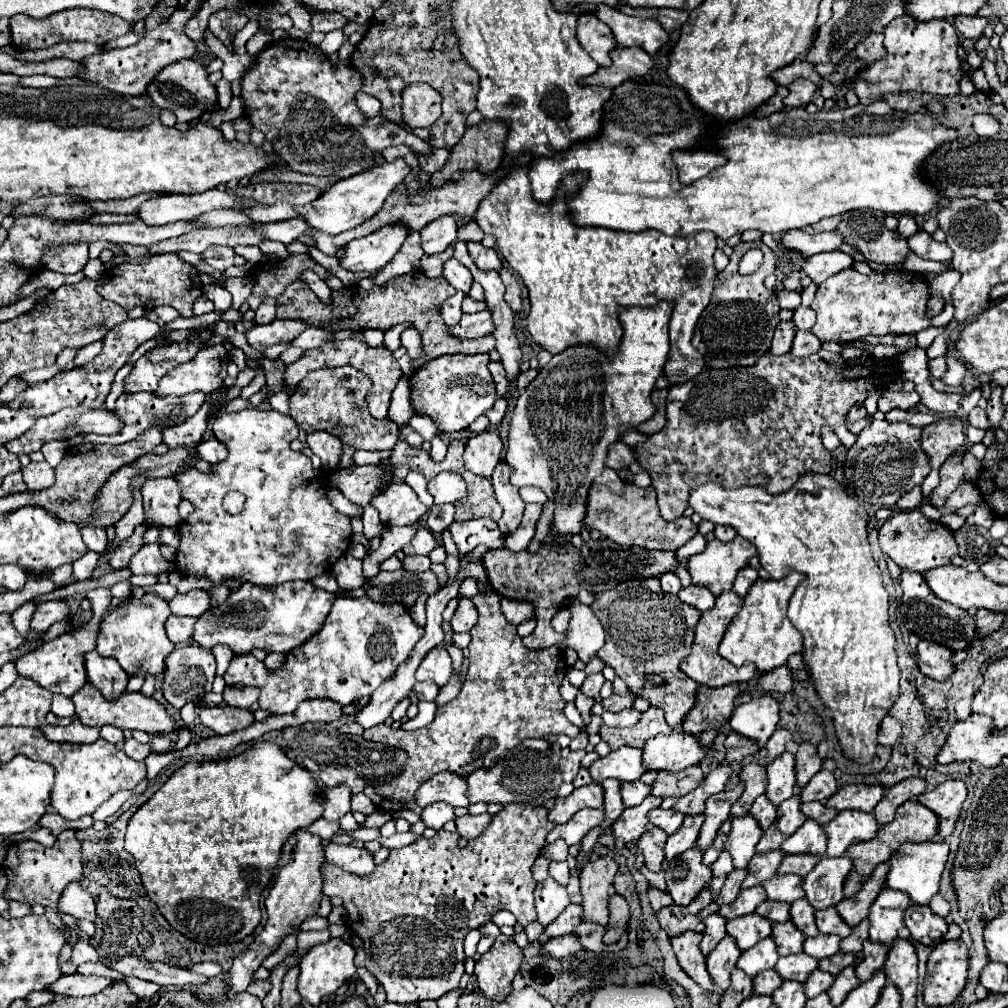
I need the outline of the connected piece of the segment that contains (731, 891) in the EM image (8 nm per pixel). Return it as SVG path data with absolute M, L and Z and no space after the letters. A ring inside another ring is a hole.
M733 870L733 872L727 876L727 880L725 880L721 892L719 892L719 898L717 898L715 902L711 902L711 904L699 914L699 918L707 918L707 916L715 914L723 904L731 904L731 902L737 898L737 894L739 894L739 888L741 888L741 882L745 880L745 876L747 876L747 870Z

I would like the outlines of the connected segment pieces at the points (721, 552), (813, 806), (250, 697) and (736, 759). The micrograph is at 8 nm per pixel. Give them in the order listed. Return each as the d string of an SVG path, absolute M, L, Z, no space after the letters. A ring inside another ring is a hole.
M737 536L733 542L719 542L717 538L707 542L701 554L689 558L687 570L693 578L695 586L709 588L715 596L733 588L733 580L741 568L745 568L747 560L757 556L757 548Z
M805 802L805 804L801 804L801 812L803 812L807 818L815 820L817 824L827 824L827 822L831 822L831 820L835 818L835 814L837 814L837 810L827 808L827 806L823 806L821 802Z
M227 686L223 692L223 700L227 706L235 708L249 708L253 702L259 698L259 688L237 688L237 686Z
M729 732L729 736L725 738L725 750L727 750L727 762L733 768L729 784L735 784L737 774L741 772L741 760L749 754L755 754L759 750L759 746L753 744L753 740L749 740L737 732Z

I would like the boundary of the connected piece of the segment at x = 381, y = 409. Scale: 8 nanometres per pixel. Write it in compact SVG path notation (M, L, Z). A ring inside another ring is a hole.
M353 338L349 340L343 340L341 346L321 346L317 350L309 350L305 352L305 356L301 360L297 360L295 364L289 364L287 366L287 372L285 372L285 382L289 384L289 388L295 386L295 382L301 382L311 370L319 370L319 368L333 368L333 366L353 366L357 370L363 370L371 380L373 380L373 388L371 392L367 394L367 404L369 404L369 412L371 416L383 420L387 418L387 410L389 410L389 400L391 400L391 392L395 390L399 378L401 378L401 368L397 364L397 360L393 358L393 352L381 344L377 348L371 348L371 346L365 346L363 342L357 342Z

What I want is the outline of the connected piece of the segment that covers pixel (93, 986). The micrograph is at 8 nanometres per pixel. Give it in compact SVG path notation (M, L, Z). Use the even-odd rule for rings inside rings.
M63 974L55 984L51 984L51 988L47 988L53 994L65 994L65 996L93 996L97 992L101 992L103 988L107 988L111 982L107 978L101 976L83 976L83 974Z

